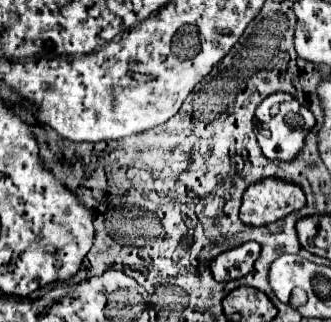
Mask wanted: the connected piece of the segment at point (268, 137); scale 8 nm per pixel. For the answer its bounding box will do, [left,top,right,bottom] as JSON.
[255,92,315,162]

